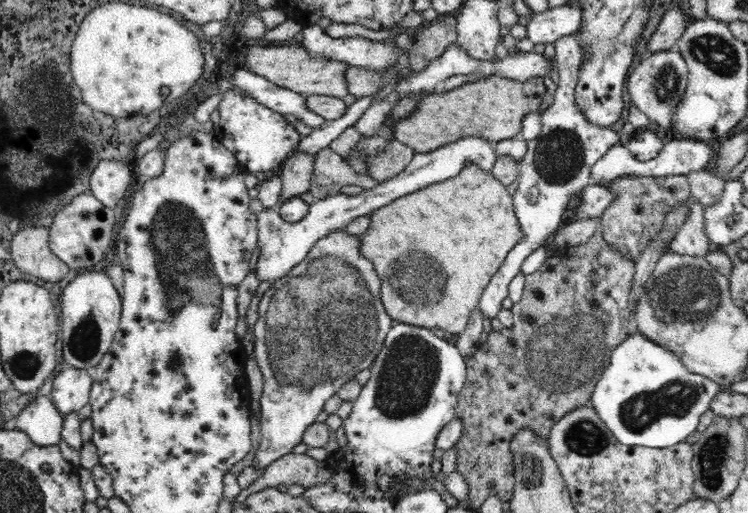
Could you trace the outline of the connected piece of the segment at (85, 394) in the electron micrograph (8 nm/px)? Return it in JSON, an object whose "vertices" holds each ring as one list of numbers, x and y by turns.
{"vertices":[[66,366,56,376,50,398,62,416,66,416,68,412,80,412,86,404,90,404,92,384,94,384,92,372]]}

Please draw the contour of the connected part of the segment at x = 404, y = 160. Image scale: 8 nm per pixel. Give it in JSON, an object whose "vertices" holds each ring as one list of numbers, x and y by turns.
{"vertices":[[392,140,386,144,386,148,378,154,378,156,364,156,362,154,362,162,368,164,368,176,378,180,378,182,386,182,396,178,416,156,418,152,406,144,400,144,398,140]]}

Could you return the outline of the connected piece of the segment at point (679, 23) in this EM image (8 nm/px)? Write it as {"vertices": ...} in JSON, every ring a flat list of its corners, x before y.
{"vertices":[[670,8,662,16,656,32,650,36,646,56,654,54,654,52,662,52,662,50,676,50,676,44,682,38,682,34,686,34,686,28,688,28,688,22,686,22,686,16,682,14,682,10]]}

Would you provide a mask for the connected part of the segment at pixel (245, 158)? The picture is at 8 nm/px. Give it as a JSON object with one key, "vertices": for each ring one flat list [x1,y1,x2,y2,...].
{"vertices":[[232,88,224,92,220,100,220,126,218,140,238,158,240,166,246,174,256,172,278,172,296,146,302,142,302,136,284,120,284,114,278,114,252,96,244,94,240,88]]}

